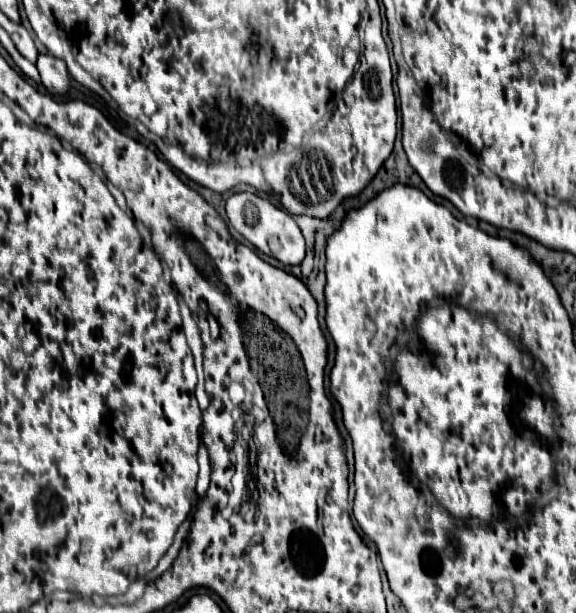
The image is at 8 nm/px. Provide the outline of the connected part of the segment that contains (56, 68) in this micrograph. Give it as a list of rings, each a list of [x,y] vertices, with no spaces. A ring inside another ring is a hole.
[[[41,54],[39,60],[37,60],[37,66],[39,66],[41,82],[51,94],[63,96],[63,94],[69,92],[71,76],[69,76],[69,70],[67,70],[63,60],[49,56],[49,54]]]

